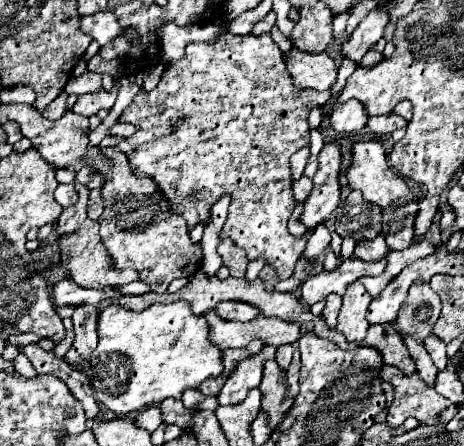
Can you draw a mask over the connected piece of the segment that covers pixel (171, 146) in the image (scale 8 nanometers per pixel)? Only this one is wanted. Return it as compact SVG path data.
M226 33L216 43L190 43L186 55L166 67L154 91L134 97L120 121L134 123L138 131L116 149L126 153L134 171L154 177L162 193L170 199L172 211L188 221L188 229L208 221L208 211L220 195L232 195L226 231L222 231L220 237L230 237L246 251L250 261L264 259L268 265L276 267L278 279L282 281L292 275L312 235L312 231L306 231L304 237L294 237L286 227L296 205L290 189L292 171L288 159L310 141L310 109L324 105L330 97L330 91L320 93L314 89L296 89L296 85L292 85L292 77L288 77L288 69L284 69L282 51L268 33L260 37Z

